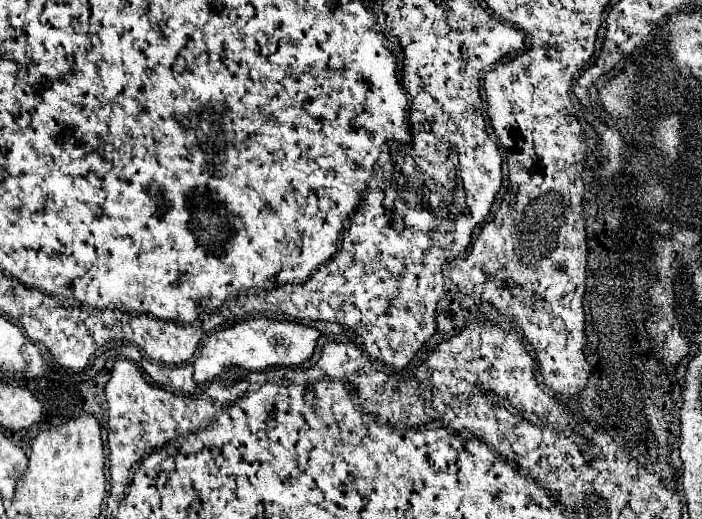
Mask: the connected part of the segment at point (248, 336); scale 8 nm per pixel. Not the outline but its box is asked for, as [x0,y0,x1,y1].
[193,317,319,385]

